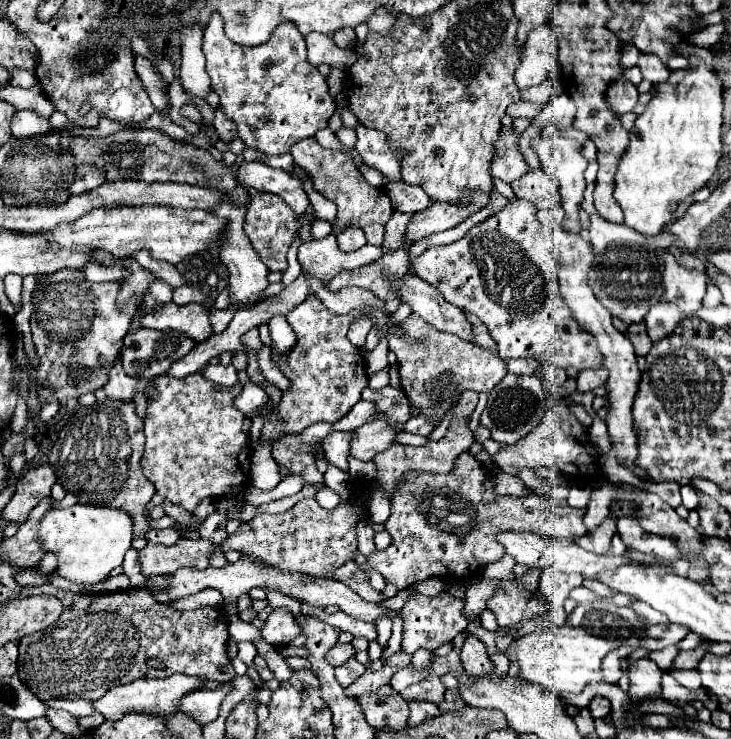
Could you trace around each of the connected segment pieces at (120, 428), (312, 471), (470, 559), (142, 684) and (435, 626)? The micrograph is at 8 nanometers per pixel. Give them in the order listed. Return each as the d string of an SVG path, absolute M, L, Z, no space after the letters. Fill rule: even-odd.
M102 399L94 407L80 407L70 421L60 429L56 443L50 451L50 465L56 471L58 481L68 493L74 493L80 503L106 503L110 507L122 507L134 515L134 549L146 545L144 533L150 531L150 525L144 515L144 505L156 493L154 483L142 471L142 451L144 451L144 423L136 413L136 405L128 401Z
M314 423L312 427L306 427L302 433L286 435L274 443L272 457L278 463L284 463L286 467L290 467L292 473L304 475L306 485L314 481L320 483L324 481L324 477L316 469L314 449L330 431L332 431L330 423Z
M462 453L450 473L412 473L404 477L392 495L392 513L386 521L392 545L372 553L368 567L398 589L406 589L428 577L466 581L480 567L502 557L504 547L496 541L496 535L502 531L536 533L566 541L576 541L586 533L582 523L584 509L574 509L566 501L548 501L534 493L526 497L498 495L492 481L482 475L482 469L470 453Z
M170 675L166 679L138 679L122 687L110 689L102 699L94 703L94 711L102 713L106 719L120 719L122 715L134 711L134 713L146 713L146 715L172 715L178 711L178 701L186 697L188 693L194 693L198 689L218 689L222 683L220 681L210 681L206 677L196 677L196 675Z
M442 591L436 597L428 597L422 593L414 593L410 601L402 607L404 619L404 639L402 649L406 653L414 653L416 649L436 649L440 643L452 641L460 631L468 627L468 619L464 615L464 599L456 599L454 595Z

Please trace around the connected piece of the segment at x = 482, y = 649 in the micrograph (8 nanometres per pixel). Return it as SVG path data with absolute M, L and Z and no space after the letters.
M474 635L466 637L466 641L462 645L460 661L462 661L464 669L472 675L484 675L484 673L494 671L494 663L492 663L490 655L486 653L486 645Z

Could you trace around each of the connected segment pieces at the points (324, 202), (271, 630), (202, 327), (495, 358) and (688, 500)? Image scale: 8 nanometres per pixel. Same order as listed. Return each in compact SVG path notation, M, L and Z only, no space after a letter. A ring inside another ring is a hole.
M296 164L295 173L296 176L302 181L303 189L307 193L309 201L316 211L317 218L327 220L332 224L337 215L336 205L326 199L321 193L314 190L311 179L306 177L303 174L303 168Z
M286 607L274 609L266 619L266 627L262 629L264 641L268 641L274 647L286 647L300 633L302 633L302 627L298 625L292 611Z
M166 303L154 315L142 315L142 327L152 329L176 329L192 337L194 341L206 341L214 331L210 325L210 309L200 303L176 305Z
M414 313L406 317L400 327L402 335L398 337L392 333L388 343L390 351L398 357L402 391L410 399L410 405L420 407L422 413L430 415L436 425L444 417L446 409L450 409L450 405L456 403L466 389L490 393L508 373L506 361L498 355L498 351L478 347L450 333L440 333Z
M682 487L680 493L682 493L682 505L686 509L694 510L698 507L698 497L696 497L696 491L692 487Z

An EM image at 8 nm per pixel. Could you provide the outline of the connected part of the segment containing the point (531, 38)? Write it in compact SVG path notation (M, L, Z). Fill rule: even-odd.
M546 23L530 31L520 65L514 75L516 85L520 89L540 85L550 75L550 71L556 71L558 59L554 51L558 51L558 47L554 47L554 37Z

